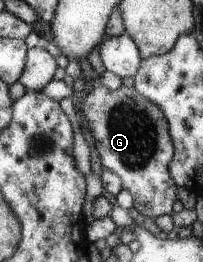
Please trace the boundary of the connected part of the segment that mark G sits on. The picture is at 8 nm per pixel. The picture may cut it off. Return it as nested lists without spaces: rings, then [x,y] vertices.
[[[96,84],[93,91],[85,97],[82,111],[91,125],[91,133],[95,140],[95,147],[101,156],[103,169],[108,169],[121,178],[123,190],[129,191],[133,196],[133,207],[137,212],[150,218],[151,222],[160,215],[171,215],[171,207],[177,201],[175,189],[178,189],[175,187],[169,169],[171,161],[174,159],[175,148],[168,131],[168,122],[165,120],[162,110],[155,103],[143,98],[134,87],[129,89],[122,86],[117,90],[109,90]]]

